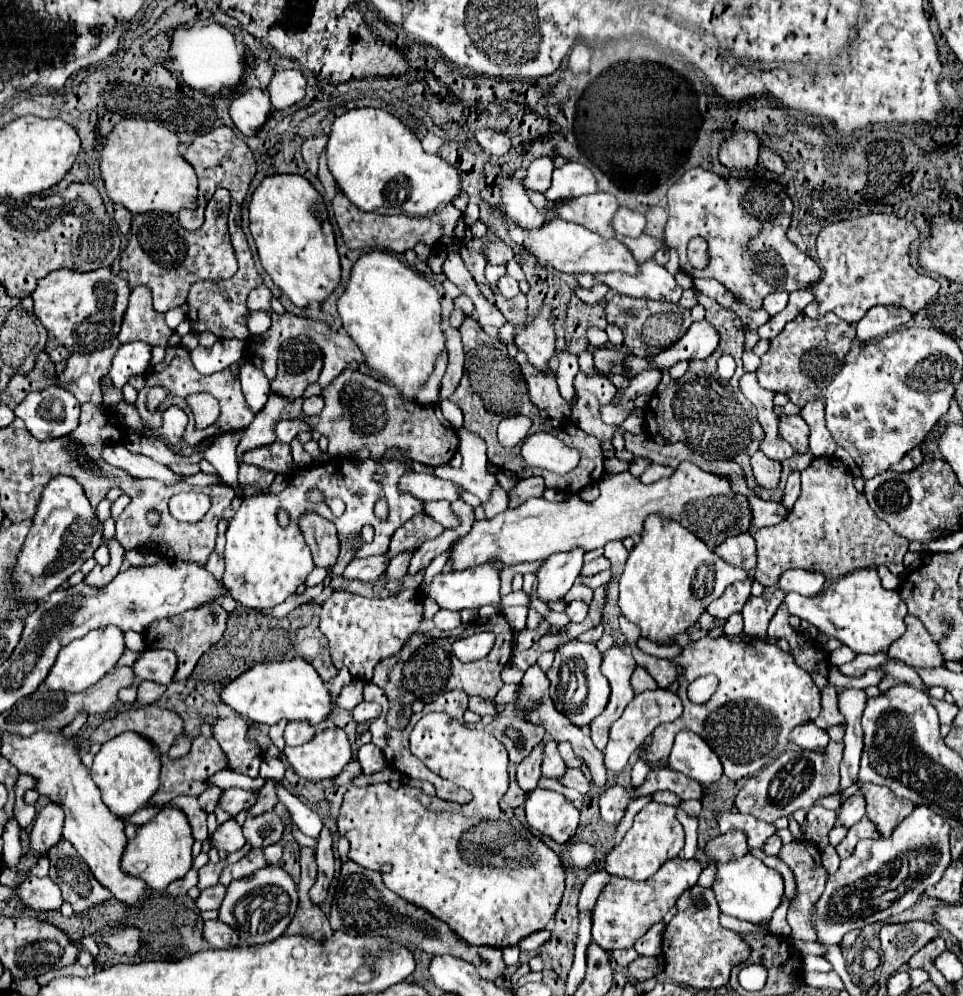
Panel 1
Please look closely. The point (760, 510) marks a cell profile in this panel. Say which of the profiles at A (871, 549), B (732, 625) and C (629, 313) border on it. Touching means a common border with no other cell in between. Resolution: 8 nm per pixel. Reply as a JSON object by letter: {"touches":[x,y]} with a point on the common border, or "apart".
{"A":{"touches":[772,525]},"B":"apart","C":"apart"}

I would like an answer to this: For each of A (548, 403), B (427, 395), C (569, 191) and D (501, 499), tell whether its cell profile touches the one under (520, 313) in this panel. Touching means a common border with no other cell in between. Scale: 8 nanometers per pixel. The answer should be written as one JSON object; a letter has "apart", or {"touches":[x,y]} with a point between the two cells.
{"A":"apart","B":"apart","C":"apart","D":"apart"}

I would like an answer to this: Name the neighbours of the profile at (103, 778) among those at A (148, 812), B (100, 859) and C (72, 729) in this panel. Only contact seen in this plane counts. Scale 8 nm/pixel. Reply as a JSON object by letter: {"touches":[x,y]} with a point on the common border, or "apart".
{"A":{"touches":[137,811]},"B":{"touches":[102,797]},"C":"apart"}

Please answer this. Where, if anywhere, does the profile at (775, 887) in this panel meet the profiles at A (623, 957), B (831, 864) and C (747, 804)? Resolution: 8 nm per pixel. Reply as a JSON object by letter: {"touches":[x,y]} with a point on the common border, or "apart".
{"A":"apart","B":"apart","C":"apart"}

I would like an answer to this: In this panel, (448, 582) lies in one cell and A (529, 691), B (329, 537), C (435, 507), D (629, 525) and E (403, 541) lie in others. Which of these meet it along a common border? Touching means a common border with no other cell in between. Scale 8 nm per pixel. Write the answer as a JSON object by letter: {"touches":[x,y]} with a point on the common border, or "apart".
{"A":"apart","B":"apart","C":"apart","D":{"touches":[480,564]},"E":"apart"}

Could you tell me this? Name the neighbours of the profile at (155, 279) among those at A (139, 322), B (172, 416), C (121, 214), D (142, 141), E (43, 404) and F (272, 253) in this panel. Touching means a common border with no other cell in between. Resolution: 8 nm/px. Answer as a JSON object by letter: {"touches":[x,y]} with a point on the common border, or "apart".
{"A":{"touches":[151,297]},"B":"apart","C":{"touches":[130,226]},"D":{"touches":[156,212]},"E":"apart","F":"apart"}

